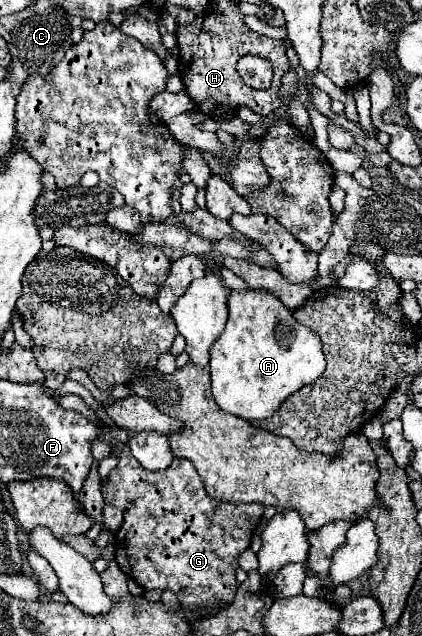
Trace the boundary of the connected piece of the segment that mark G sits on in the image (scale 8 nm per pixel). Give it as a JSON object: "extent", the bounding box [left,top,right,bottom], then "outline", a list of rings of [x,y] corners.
{"extent":[99,423,265,617],"outline":[[[103,423],[99,429],[99,439],[107,441],[113,453],[117,453],[119,457],[119,465],[109,473],[109,481],[105,481],[101,491],[105,501],[119,507],[125,515],[125,521],[115,535],[115,561],[119,563],[123,573],[147,591],[173,591],[187,609],[195,609],[201,617],[219,613],[219,603],[231,603],[235,597],[237,557],[251,545],[253,531],[259,525],[265,507],[259,503],[231,505],[209,497],[195,467],[187,459],[175,457],[173,463],[163,471],[149,473],[145,469],[139,469],[139,463],[135,461],[135,457],[131,457],[129,447],[115,441]]]}

